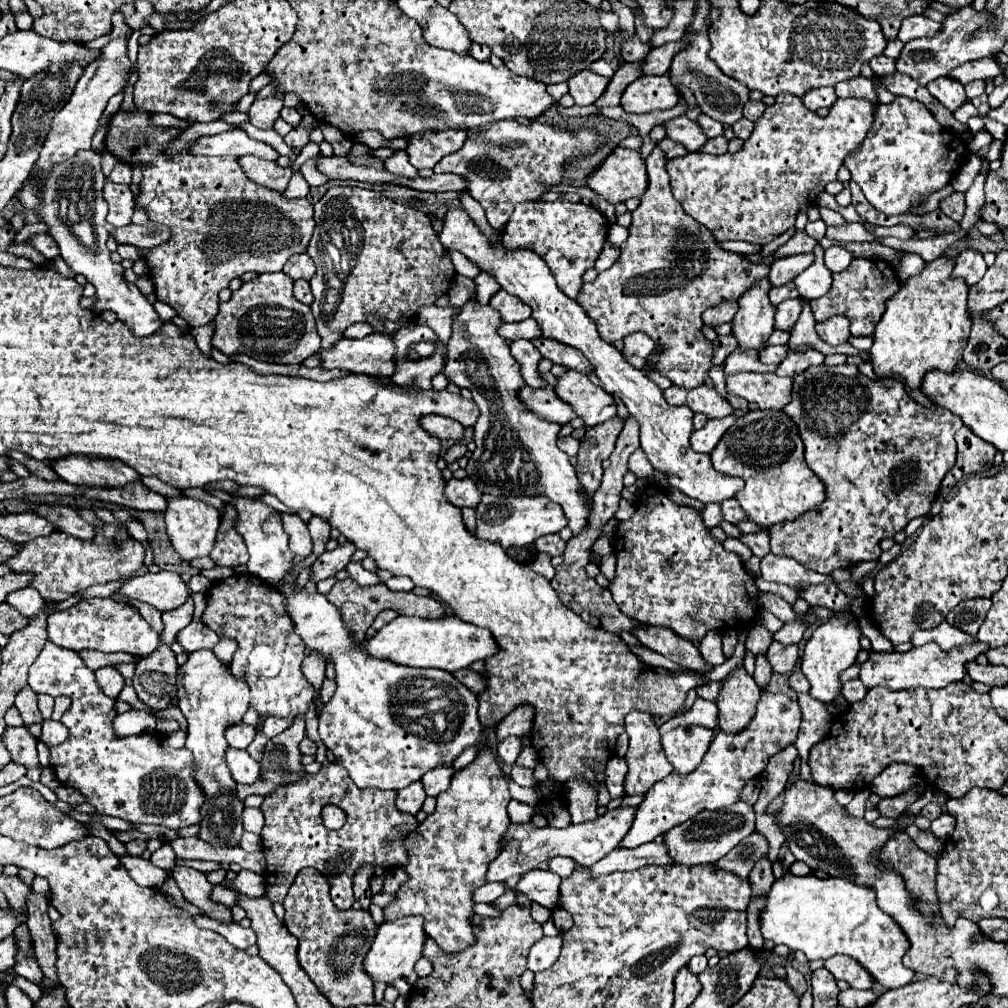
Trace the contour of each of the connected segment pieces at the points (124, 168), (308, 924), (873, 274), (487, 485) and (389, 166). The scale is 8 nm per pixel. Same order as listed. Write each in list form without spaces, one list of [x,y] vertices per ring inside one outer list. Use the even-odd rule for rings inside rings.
[[[117,161],[117,165],[111,171],[109,179],[115,181],[115,183],[127,183],[129,185],[131,183],[131,167],[127,163],[123,163],[123,161]]]
[[[313,867],[301,869],[295,877],[283,907],[285,907],[285,925],[299,939],[299,965],[317,985],[317,989],[329,999],[335,1007],[375,1003],[373,981],[363,973],[363,957],[371,947],[371,941],[377,933],[377,927],[363,909],[341,911],[333,905],[329,895],[329,881]],[[301,911],[309,911],[309,915],[301,921]]]
[[[853,259],[851,265],[839,273],[833,273],[833,285],[821,299],[809,301],[815,321],[827,321],[833,315],[845,315],[851,323],[851,335],[873,335],[879,323],[885,303],[899,293],[901,285],[895,269],[881,259]]]
[[[475,299],[467,301],[461,309],[461,313],[453,319],[453,337],[449,341],[449,361],[447,367],[443,369],[445,377],[449,381],[453,381],[459,387],[467,387],[473,393],[473,399],[481,411],[477,423],[475,423],[475,451],[469,457],[467,463],[467,475],[475,481],[477,489],[481,493],[489,493],[489,495],[503,495],[503,497],[547,497],[555,503],[559,503],[565,511],[565,517],[569,521],[569,529],[575,535],[579,535],[587,525],[589,525],[589,517],[593,511],[593,499],[591,495],[585,493],[585,489],[579,485],[579,479],[575,475],[573,465],[569,463],[567,453],[563,453],[557,447],[557,433],[559,433],[559,425],[557,423],[549,423],[543,421],[539,417],[535,417],[531,411],[527,411],[519,401],[517,401],[517,391],[525,385],[523,377],[519,373],[519,365],[515,365],[515,359],[509,353],[509,345],[503,337],[499,337],[495,333],[495,327],[501,325],[501,317],[499,313],[485,305],[477,305]]]
[[[397,151],[391,159],[385,161],[385,169],[393,175],[405,175],[405,177],[417,177],[417,169],[407,161],[407,153],[405,151]]]

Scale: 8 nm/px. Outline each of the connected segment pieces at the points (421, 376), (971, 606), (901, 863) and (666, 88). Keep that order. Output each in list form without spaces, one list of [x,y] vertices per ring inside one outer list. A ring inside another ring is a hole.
[[[411,323],[393,337],[395,343],[395,373],[391,375],[391,381],[401,387],[419,387],[425,391],[431,391],[431,377],[437,375],[443,369],[443,355],[441,355],[441,343],[437,341],[437,335],[419,323]],[[419,343],[431,343],[435,347],[433,353],[419,353]]]
[[[967,599],[947,613],[947,623],[971,635],[977,635],[989,609],[991,609],[991,599]]]
[[[899,831],[889,837],[879,857],[903,875],[907,891],[917,897],[923,915],[939,913],[939,905],[935,901],[937,859],[933,855],[919,849],[905,831]]]
[[[667,75],[639,77],[621,95],[621,107],[629,113],[651,113],[671,109],[679,103],[679,91]]]

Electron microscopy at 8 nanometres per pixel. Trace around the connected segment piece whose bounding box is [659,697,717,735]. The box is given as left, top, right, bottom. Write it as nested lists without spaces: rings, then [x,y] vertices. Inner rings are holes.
[[[697,697],[689,713],[668,720],[659,727],[659,733],[664,735],[679,727],[679,725],[689,726],[695,725],[695,723],[703,725],[703,727],[709,727],[709,729],[713,729],[717,725],[717,715],[715,715],[713,701],[703,701],[701,697]]]

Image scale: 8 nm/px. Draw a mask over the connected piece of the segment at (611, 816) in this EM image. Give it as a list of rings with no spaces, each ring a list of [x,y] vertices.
[[[617,807],[613,811],[607,811],[605,815],[597,817],[591,823],[583,825],[569,825],[565,829],[555,829],[555,827],[535,827],[533,823],[523,823],[523,825],[509,825],[507,829],[507,841],[503,843],[503,853],[499,859],[495,859],[489,865],[487,879],[489,881],[505,881],[513,875],[523,875],[531,869],[535,869],[539,863],[545,859],[551,859],[555,855],[567,855],[573,857],[579,865],[591,867],[593,863],[601,861],[607,853],[619,847],[619,841],[625,837],[627,829],[631,827],[631,821],[635,817],[635,807]]]

